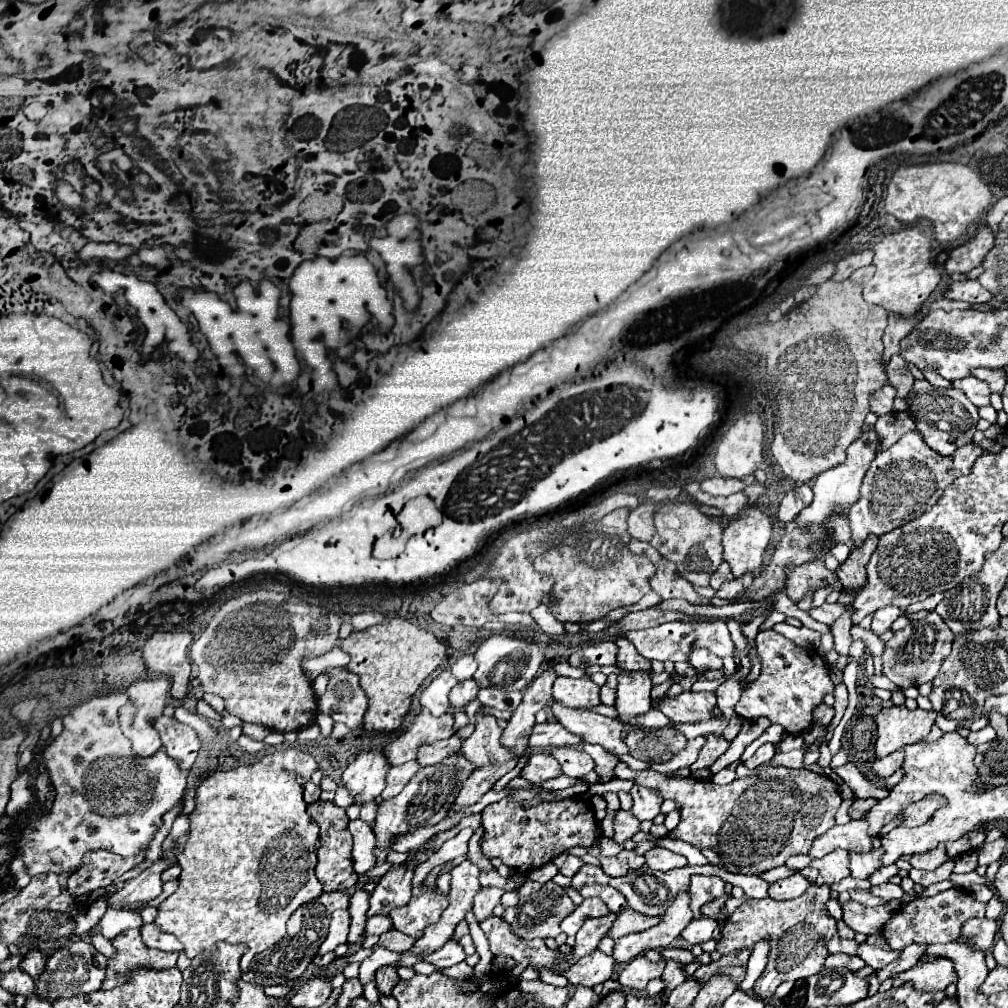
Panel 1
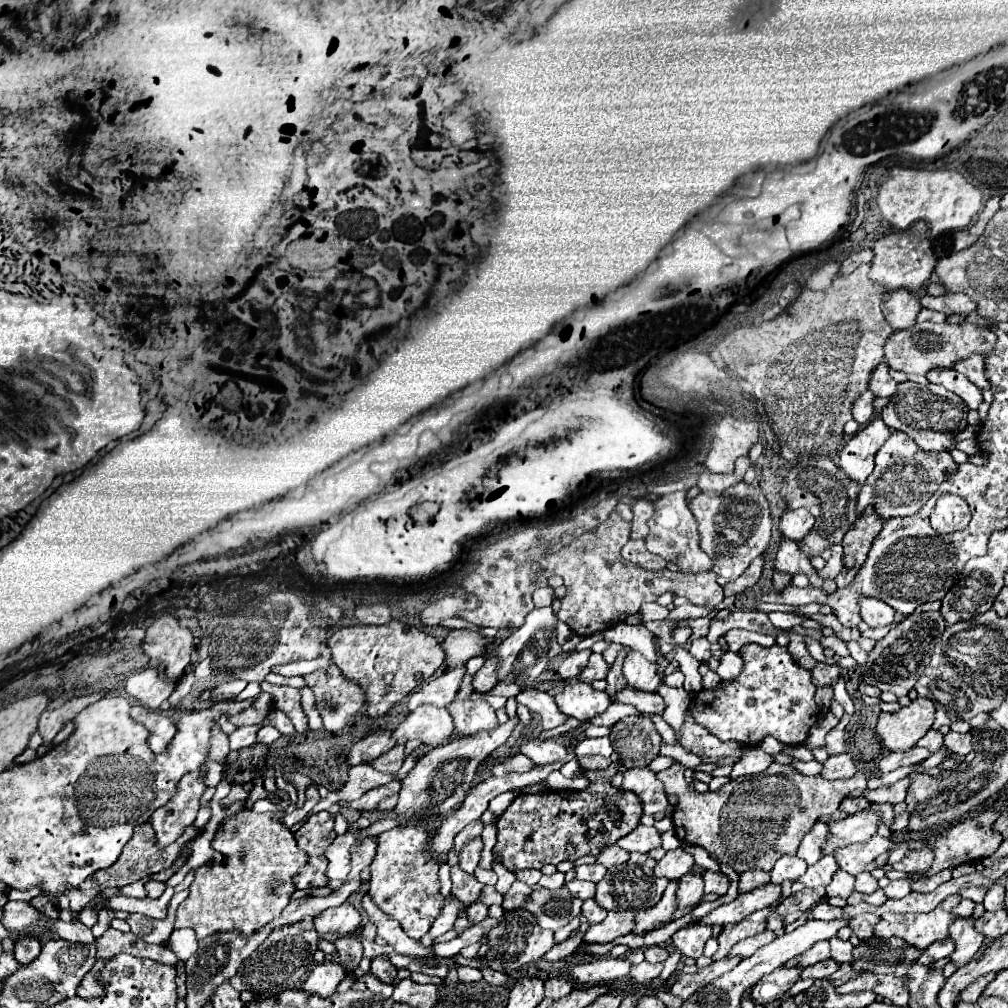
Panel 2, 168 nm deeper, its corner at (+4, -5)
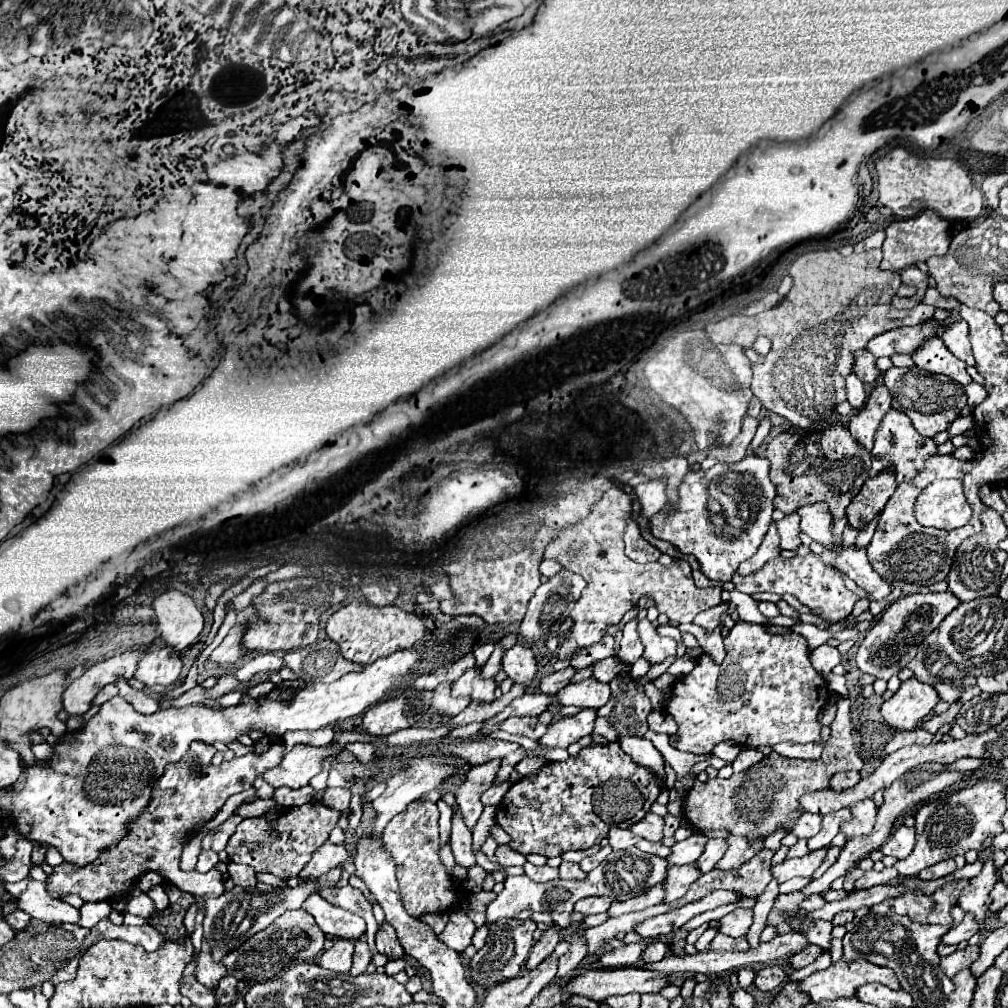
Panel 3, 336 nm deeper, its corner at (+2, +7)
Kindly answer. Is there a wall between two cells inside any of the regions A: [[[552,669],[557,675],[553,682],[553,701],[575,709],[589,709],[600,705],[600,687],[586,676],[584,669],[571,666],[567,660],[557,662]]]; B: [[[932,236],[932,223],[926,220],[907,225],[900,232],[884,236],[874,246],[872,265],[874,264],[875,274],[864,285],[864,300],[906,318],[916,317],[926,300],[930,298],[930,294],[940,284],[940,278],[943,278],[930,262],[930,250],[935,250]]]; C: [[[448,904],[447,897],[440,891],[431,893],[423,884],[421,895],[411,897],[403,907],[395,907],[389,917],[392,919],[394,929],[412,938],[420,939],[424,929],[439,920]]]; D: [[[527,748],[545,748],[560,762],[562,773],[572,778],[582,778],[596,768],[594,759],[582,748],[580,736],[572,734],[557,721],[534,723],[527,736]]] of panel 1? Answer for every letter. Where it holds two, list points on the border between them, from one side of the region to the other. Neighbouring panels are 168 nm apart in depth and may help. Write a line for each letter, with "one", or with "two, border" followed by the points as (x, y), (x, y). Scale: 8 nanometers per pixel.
A: two, border (585, 676), (577, 678), (559, 675), (557, 677)
B: one
C: one
D: two, border (581, 746), (569, 744), (554, 746), (547, 750)

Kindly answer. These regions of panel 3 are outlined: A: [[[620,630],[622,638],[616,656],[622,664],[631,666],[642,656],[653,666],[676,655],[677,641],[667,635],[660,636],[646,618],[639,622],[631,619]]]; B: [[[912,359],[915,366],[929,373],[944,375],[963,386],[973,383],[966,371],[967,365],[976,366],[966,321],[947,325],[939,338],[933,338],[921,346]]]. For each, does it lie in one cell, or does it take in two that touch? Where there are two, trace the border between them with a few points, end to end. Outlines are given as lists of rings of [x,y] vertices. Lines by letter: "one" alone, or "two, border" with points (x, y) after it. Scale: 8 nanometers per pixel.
A: two, border (637, 622), (636, 630), (643, 647), (642, 655)
B: two, border (940, 336), (945, 346), (966, 366)

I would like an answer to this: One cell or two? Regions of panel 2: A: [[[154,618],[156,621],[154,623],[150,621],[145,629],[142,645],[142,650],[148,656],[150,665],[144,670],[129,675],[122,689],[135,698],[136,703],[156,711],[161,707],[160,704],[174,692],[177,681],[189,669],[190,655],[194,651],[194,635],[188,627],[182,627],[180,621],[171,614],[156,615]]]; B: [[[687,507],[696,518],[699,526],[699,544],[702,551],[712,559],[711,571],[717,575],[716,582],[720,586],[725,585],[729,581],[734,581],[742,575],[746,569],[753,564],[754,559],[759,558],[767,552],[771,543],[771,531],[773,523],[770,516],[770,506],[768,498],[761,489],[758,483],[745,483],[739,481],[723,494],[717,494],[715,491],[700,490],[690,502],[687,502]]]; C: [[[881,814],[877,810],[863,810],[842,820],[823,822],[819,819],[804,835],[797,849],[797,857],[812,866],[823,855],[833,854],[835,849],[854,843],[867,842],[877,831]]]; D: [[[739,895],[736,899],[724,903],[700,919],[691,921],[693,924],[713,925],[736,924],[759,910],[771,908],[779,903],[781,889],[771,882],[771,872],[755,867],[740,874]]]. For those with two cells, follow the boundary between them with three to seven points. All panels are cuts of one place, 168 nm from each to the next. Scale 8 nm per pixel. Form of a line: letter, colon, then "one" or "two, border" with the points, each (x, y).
A: two, border (150, 665), (157, 666), (167, 678), (176, 682)
B: one
C: two, border (827, 822), (826, 840), (820, 848), (823, 854)
D: two, border (770, 882), (754, 888), (739, 894)

